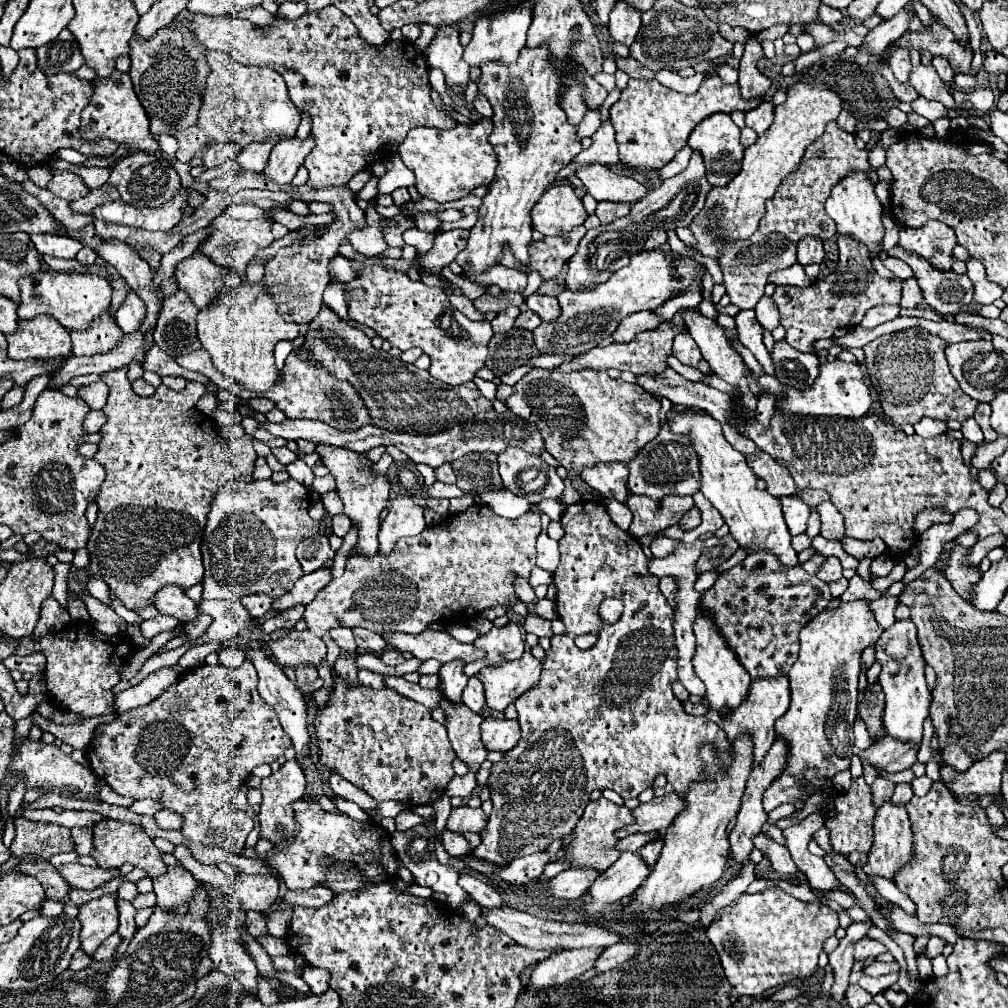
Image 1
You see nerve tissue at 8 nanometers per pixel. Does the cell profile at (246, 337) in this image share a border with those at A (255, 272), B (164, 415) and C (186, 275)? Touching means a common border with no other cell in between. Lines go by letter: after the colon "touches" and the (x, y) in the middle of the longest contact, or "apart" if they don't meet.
A: touches (250, 283)
B: apart
C: touches (221, 292)

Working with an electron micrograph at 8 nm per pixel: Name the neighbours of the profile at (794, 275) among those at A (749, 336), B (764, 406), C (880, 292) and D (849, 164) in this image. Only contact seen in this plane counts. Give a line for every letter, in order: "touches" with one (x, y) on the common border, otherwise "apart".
A: apart
B: apart
C: touches (796, 286)
D: touches (780, 269)

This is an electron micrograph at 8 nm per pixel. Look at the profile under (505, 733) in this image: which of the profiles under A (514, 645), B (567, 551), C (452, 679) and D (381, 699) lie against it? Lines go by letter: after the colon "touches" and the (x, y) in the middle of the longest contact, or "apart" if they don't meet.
A: apart
B: touches (519, 736)
C: apart
D: apart

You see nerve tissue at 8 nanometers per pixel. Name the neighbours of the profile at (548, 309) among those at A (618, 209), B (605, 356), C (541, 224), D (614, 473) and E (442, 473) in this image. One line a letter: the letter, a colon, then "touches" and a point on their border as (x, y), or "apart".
A: apart
B: apart
C: apart
D: apart
E: apart

